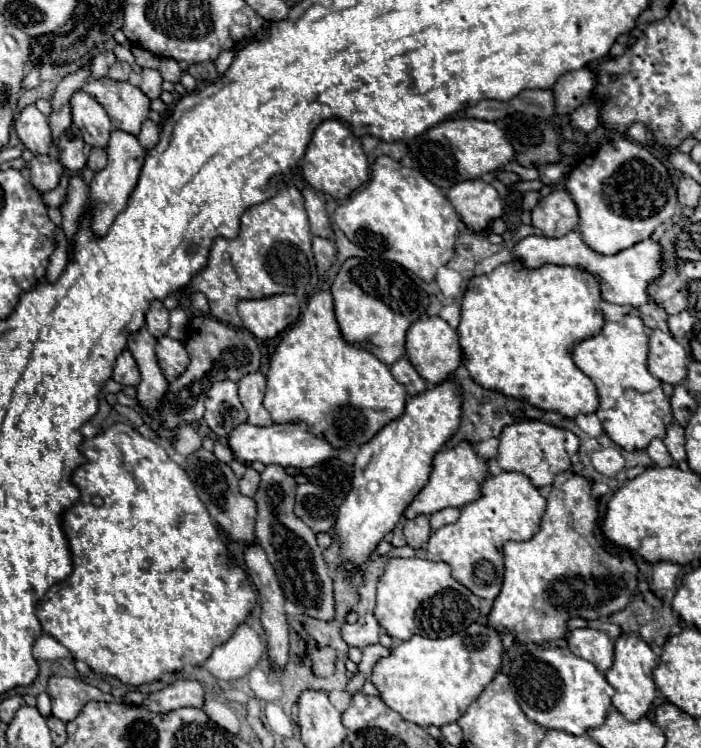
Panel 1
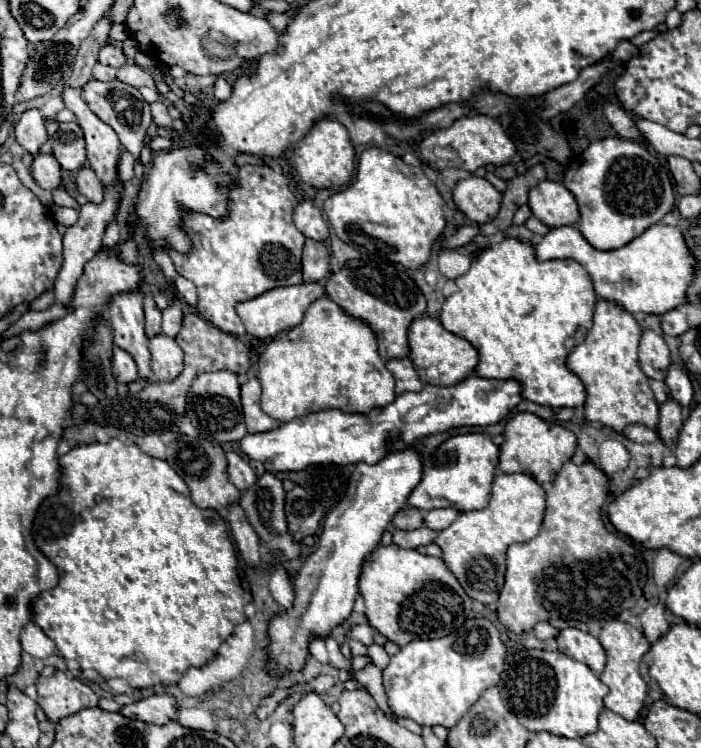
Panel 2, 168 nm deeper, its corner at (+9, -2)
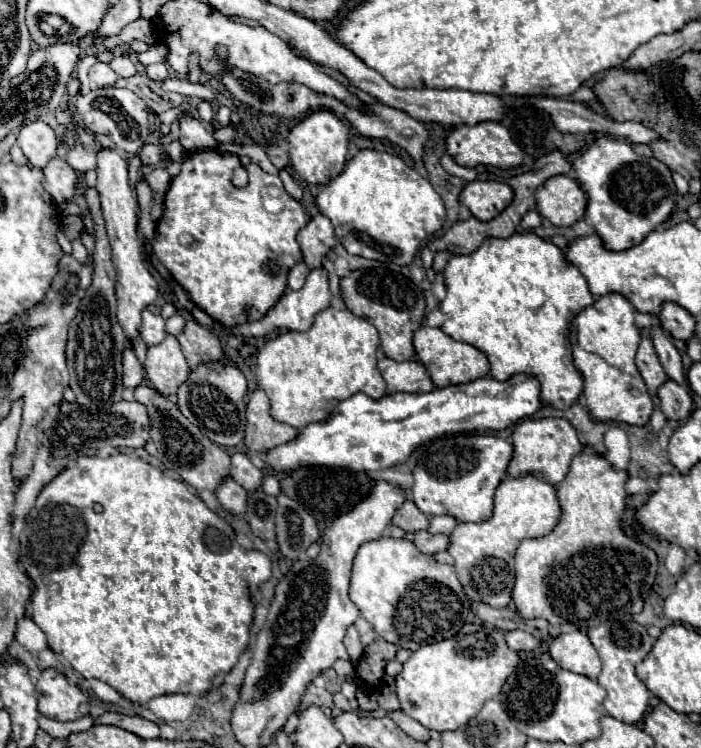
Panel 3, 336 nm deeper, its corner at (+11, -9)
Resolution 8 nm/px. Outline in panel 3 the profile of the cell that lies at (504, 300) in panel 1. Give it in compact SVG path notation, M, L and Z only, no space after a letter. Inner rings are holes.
M515 232L509 238L491 236L483 240L477 252L467 256L455 254L443 270L443 282L447 288L447 296L439 306L445 314L443 332L483 350L491 362L491 376L495 380L507 380L519 372L535 374L541 382L541 400L561 410L579 398L583 392L583 376L573 364L569 332L573 316L585 306L591 306L595 298L587 288L587 280L565 258L563 250L533 232Z

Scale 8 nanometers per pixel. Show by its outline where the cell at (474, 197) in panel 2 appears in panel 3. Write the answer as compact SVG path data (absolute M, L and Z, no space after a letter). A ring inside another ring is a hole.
M469 182L461 192L461 204L465 204L475 218L487 222L495 214L501 214L513 200L513 188L503 182Z

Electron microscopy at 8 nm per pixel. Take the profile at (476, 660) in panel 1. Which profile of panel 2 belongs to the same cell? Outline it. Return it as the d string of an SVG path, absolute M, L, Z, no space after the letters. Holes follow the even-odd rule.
M467 619L461 629L441 639L415 639L401 647L397 655L391 657L391 663L383 669L383 687L387 693L387 701L391 711L397 717L407 717L419 723L421 727L453 727L467 709L479 699L479 695L499 683L499 675L505 667L505 645L499 639L497 627L489 619Z

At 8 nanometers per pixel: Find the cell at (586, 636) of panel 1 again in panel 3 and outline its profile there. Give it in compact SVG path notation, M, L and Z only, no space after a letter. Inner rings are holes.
M583 632L559 634L549 646L549 654L561 668L583 674L591 680L597 680L601 672L599 654Z

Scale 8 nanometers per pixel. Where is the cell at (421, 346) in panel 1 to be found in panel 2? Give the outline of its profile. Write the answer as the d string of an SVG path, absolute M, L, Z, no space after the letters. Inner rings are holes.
M433 317L415 319L411 323L411 327L409 327L409 349L411 349L409 359L413 361L417 375L421 377L421 381L431 383L431 385L455 385L455 383L463 381L465 375L471 373L479 361L479 355L469 341L445 331L443 325L439 323L439 319L433 319ZM431 367L437 369L437 377L429 377Z

